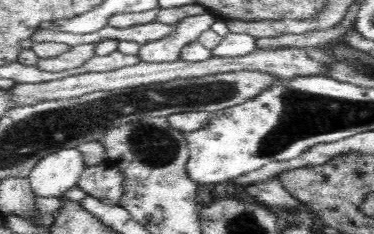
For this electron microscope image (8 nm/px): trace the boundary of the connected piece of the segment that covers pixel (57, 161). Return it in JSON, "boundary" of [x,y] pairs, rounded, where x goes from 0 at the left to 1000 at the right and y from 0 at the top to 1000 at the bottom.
{"boundary":[[[206,632],[155,641],[96,697],[75,774],[91,833],[166,846],[182,812],[209,791],[230,714],[225,671]]]}

